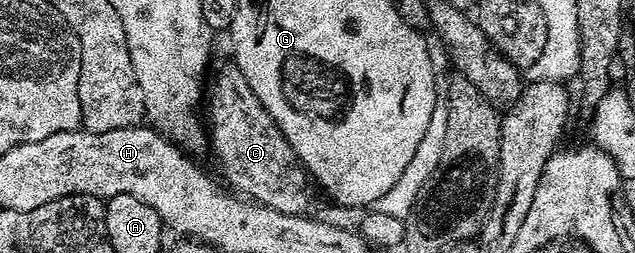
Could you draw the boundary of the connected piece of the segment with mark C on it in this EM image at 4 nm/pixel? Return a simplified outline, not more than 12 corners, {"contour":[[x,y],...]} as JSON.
{"contour":[[235,63],[206,89],[210,145],[245,198],[307,214],[308,170]]}

